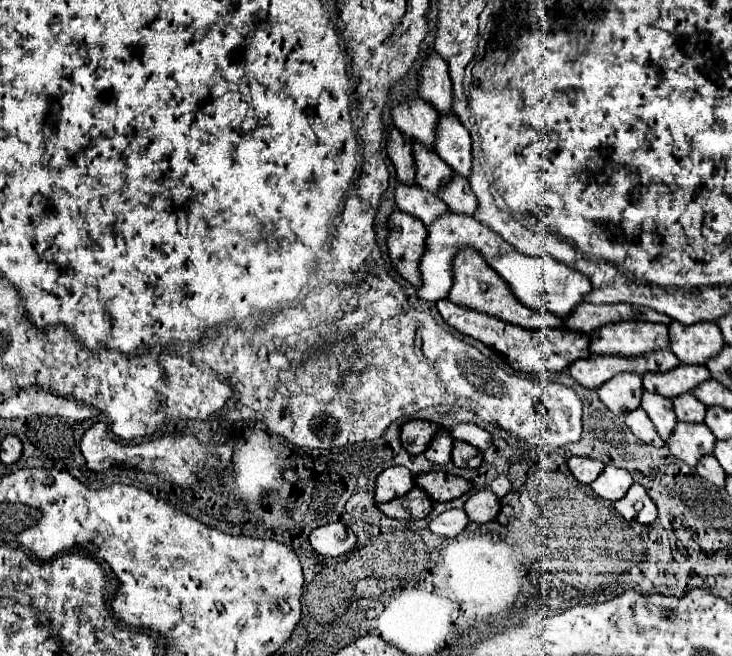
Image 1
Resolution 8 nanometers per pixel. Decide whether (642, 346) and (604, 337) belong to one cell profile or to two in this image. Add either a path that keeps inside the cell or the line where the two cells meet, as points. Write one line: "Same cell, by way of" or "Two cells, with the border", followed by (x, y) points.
Same cell, by way of (622, 346)

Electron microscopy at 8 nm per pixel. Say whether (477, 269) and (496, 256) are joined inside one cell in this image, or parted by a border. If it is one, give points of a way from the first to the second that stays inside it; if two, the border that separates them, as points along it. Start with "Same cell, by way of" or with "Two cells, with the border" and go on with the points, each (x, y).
Two cells, with the border (449, 297), (454, 278), (453, 260), (465, 248), (472, 248), (479, 252), (488, 262), (488, 265), (505, 280), (513, 293)

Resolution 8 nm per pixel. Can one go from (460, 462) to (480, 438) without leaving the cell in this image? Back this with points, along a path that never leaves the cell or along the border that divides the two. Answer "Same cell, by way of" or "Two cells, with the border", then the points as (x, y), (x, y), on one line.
Two cells, with the border (454, 441), (467, 442), (467, 444), (471, 444), (471, 446), (475, 446), (475, 448), (478, 448), (482, 453)

